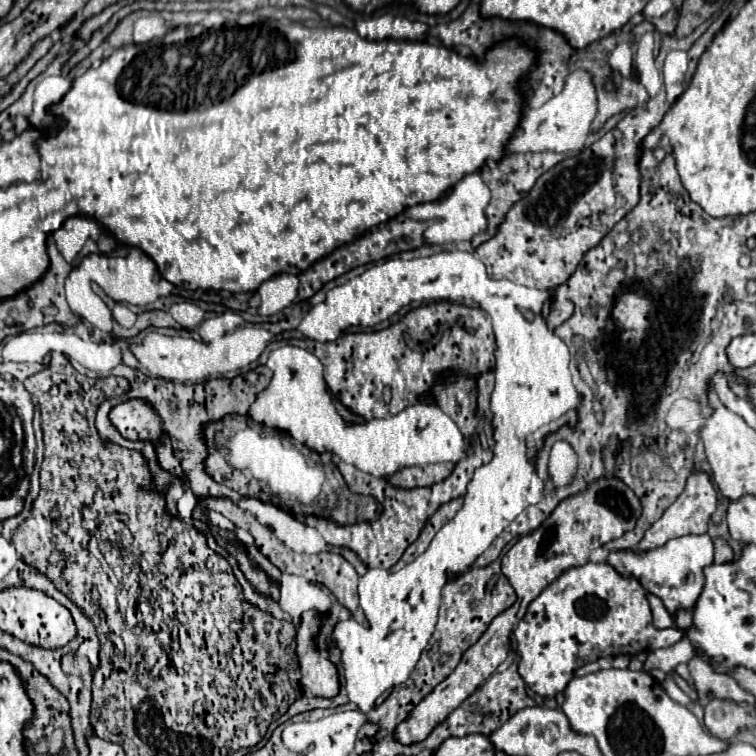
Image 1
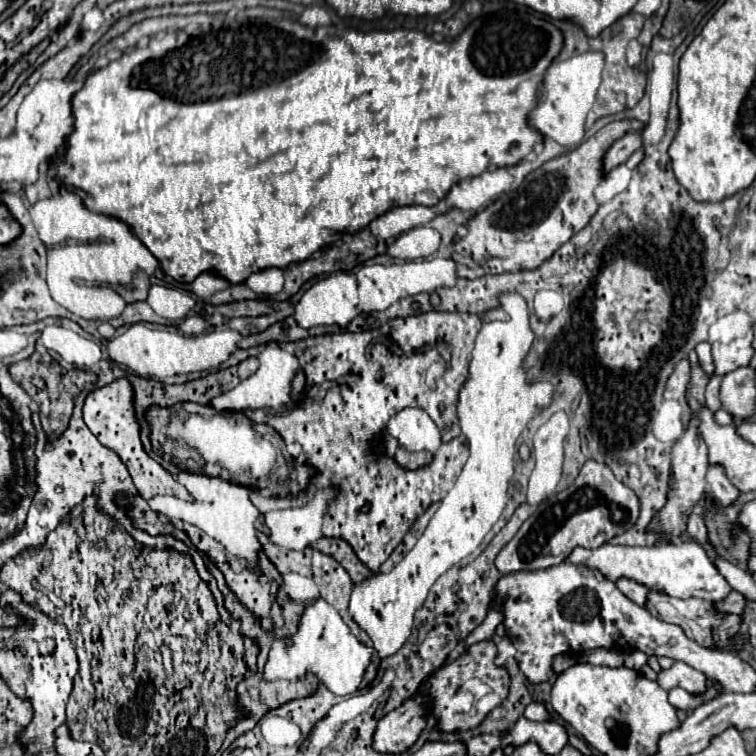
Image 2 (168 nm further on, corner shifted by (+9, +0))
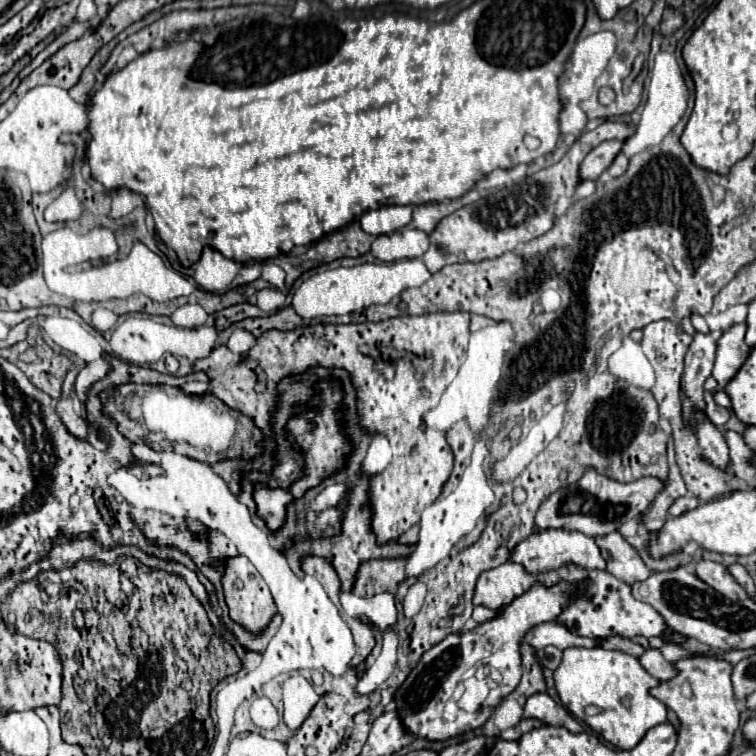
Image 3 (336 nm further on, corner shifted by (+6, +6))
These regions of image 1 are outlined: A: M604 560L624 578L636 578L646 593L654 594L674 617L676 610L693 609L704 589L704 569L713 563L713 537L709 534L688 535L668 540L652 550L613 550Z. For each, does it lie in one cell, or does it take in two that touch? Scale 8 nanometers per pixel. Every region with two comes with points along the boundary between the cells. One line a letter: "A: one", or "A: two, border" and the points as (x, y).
A: one

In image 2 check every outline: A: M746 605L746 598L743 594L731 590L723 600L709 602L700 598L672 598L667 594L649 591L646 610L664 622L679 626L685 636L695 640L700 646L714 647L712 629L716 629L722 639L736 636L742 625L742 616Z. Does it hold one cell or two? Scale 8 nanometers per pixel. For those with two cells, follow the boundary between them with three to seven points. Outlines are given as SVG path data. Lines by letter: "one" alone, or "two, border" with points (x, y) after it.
A: two, border (713, 603), (712, 606), (717, 611), (724, 614), (734, 613), (741, 617)

